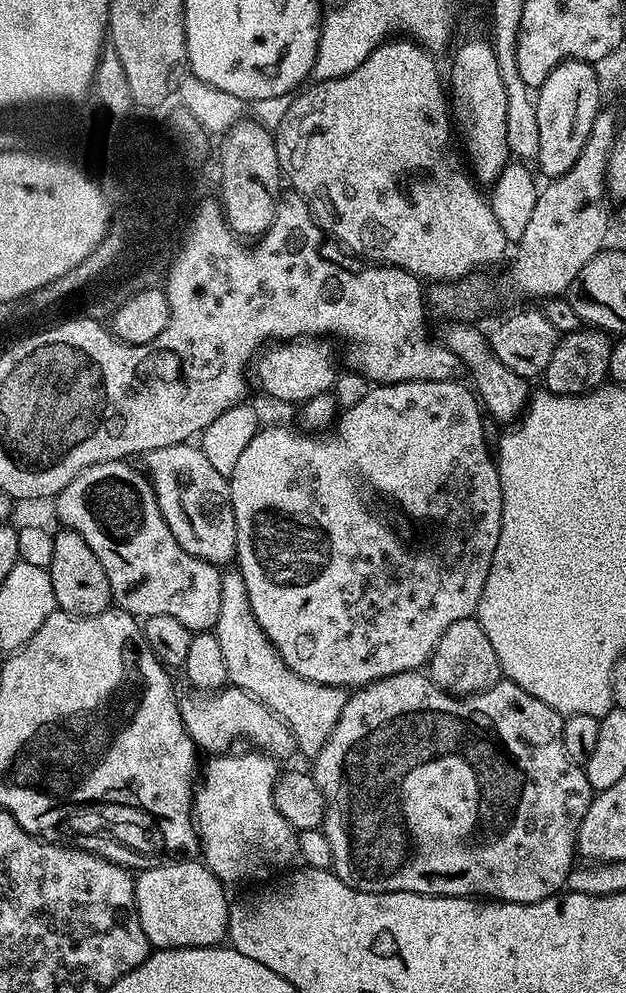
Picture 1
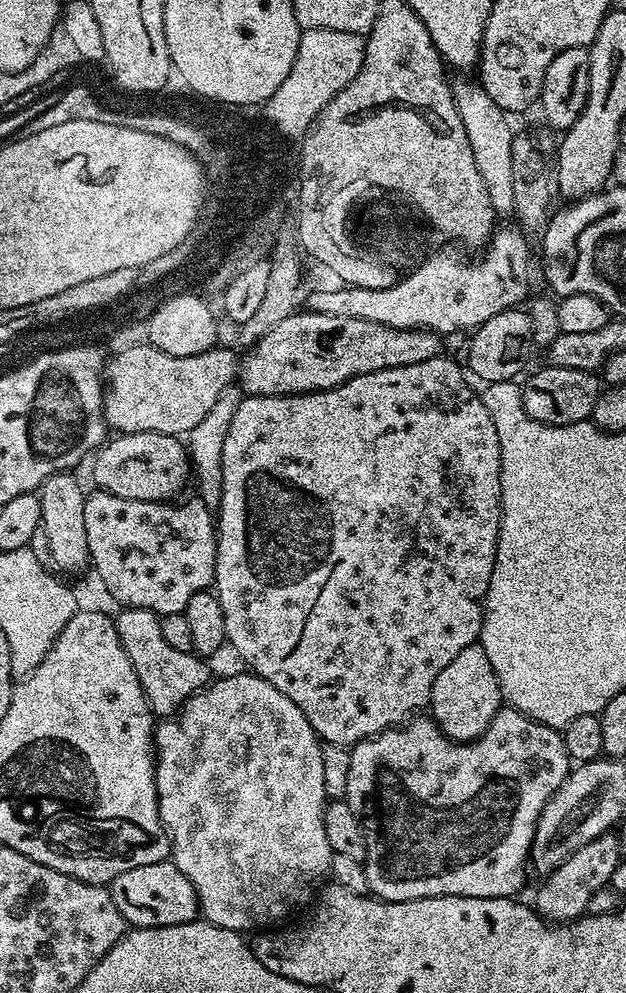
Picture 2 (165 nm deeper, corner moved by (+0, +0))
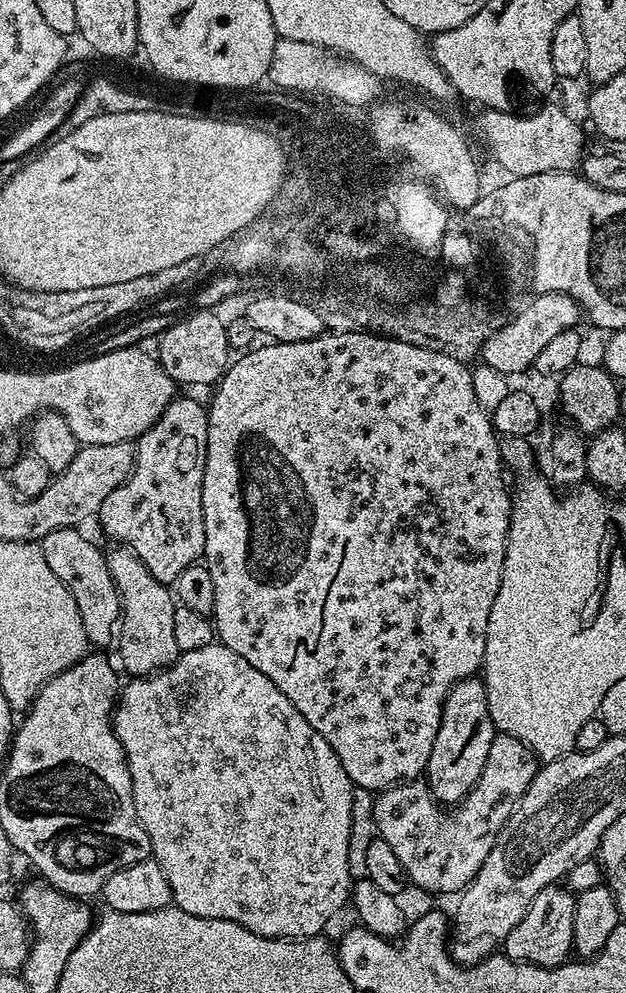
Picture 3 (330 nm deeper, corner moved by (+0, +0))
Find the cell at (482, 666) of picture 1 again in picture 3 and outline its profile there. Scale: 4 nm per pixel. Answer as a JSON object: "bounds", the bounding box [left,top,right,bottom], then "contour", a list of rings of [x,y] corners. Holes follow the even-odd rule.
{"bounds":[426,675,497,806],"contour":[[[475,675],[459,680],[442,706],[442,722],[438,722],[438,735],[434,738],[434,750],[430,750],[426,769],[426,783],[435,800],[444,806],[455,806],[467,798],[486,766],[490,746],[497,734],[490,718],[483,679]]]}

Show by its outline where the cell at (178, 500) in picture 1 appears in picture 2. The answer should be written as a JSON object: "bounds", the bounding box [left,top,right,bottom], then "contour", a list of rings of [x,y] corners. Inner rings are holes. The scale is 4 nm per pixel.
{"bounds":[91,432,190,502],"contour":[[[125,432],[113,435],[95,453],[91,464],[95,487],[118,498],[168,502],[179,497],[184,483],[188,478],[190,480],[190,459],[185,441],[170,434]]]}

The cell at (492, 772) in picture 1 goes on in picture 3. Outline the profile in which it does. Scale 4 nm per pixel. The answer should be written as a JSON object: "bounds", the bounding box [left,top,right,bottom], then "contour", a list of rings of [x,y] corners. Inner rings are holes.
{"bounds":[372,734,538,894],"contour":[[[497,734],[490,746],[490,754],[486,758],[486,766],[478,778],[476,785],[470,790],[465,800],[460,801],[451,810],[445,810],[440,801],[432,797],[427,783],[419,779],[409,780],[385,788],[375,797],[372,809],[374,823],[379,839],[385,840],[394,850],[398,862],[402,862],[402,870],[409,881],[417,884],[424,892],[453,892],[459,894],[482,870],[490,850],[494,850],[494,842],[500,831],[512,817],[520,799],[526,794],[530,782],[534,782],[538,771],[538,758],[518,738]]]}

